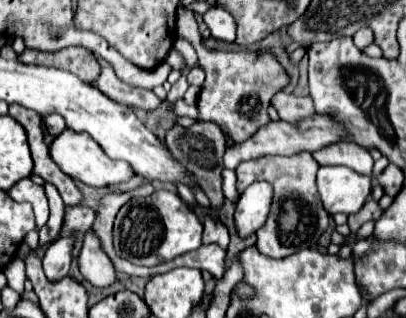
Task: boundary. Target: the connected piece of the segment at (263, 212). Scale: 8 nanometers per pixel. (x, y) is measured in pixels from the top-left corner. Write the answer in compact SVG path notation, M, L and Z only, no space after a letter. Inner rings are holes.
M253 182L241 194L235 210L235 224L241 238L247 238L265 224L271 210L271 200L273 188L267 182Z

